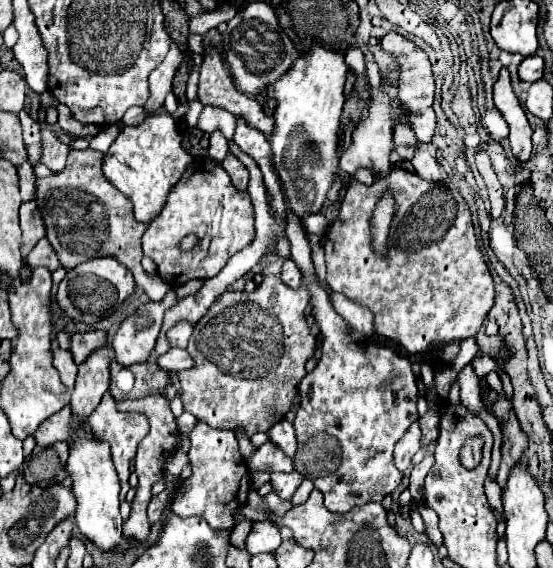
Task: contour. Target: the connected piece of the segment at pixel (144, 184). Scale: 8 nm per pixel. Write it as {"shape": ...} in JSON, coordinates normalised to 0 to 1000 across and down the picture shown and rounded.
{"shape":[[[269,201],[251,222],[226,222],[197,268],[186,275],[186,310],[237,349],[244,384],[273,391],[298,363],[309,331],[324,320],[327,306],[349,278],[327,257],[320,215],[306,201]]]}

